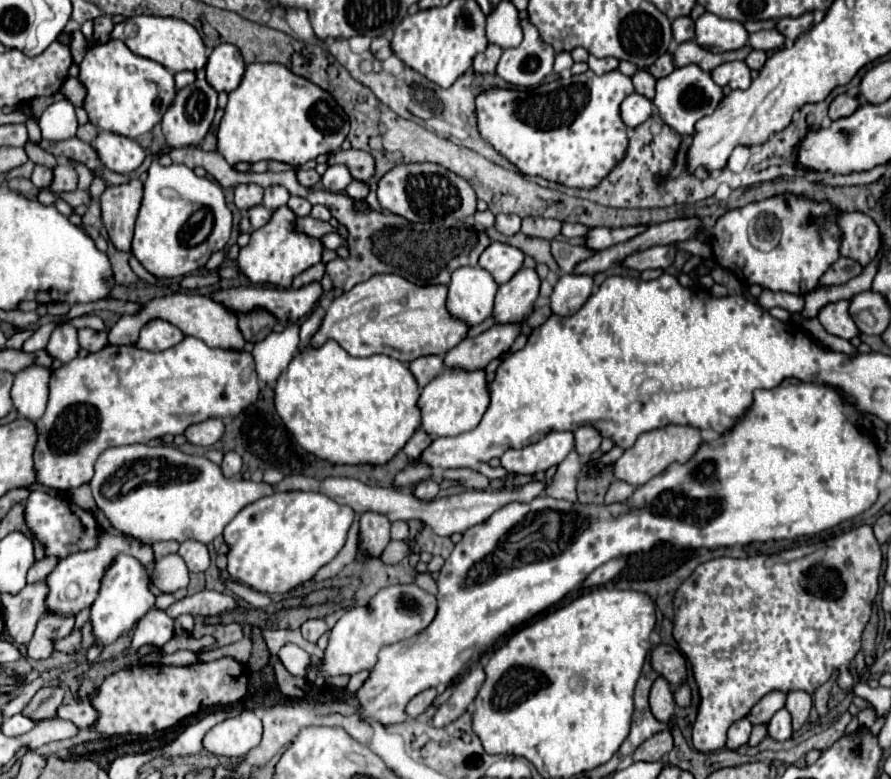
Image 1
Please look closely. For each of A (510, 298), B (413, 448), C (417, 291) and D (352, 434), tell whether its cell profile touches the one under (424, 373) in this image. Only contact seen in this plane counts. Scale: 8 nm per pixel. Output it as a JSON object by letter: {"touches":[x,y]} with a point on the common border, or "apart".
{"A":"apart","B":"apart","C":{"touches":[426,355]},"D":{"touches":[413,376]}}

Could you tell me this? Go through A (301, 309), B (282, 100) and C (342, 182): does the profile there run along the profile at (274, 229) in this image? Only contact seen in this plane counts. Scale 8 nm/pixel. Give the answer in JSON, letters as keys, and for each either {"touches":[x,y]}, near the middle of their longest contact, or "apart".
{"A":{"touches":[271,285]},"B":"apart","C":"apart"}

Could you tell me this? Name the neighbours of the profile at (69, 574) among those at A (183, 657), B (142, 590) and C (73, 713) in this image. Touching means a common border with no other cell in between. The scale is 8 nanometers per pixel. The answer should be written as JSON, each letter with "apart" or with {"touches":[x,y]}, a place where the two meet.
{"A":"apart","B":{"touches":[110,565]},"C":"apart"}

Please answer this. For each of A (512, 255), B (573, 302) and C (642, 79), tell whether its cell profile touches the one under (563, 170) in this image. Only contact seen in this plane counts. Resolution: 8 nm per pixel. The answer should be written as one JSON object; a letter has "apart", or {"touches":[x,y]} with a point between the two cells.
{"A":"apart","B":"apart","C":{"touches":[632,85]}}

